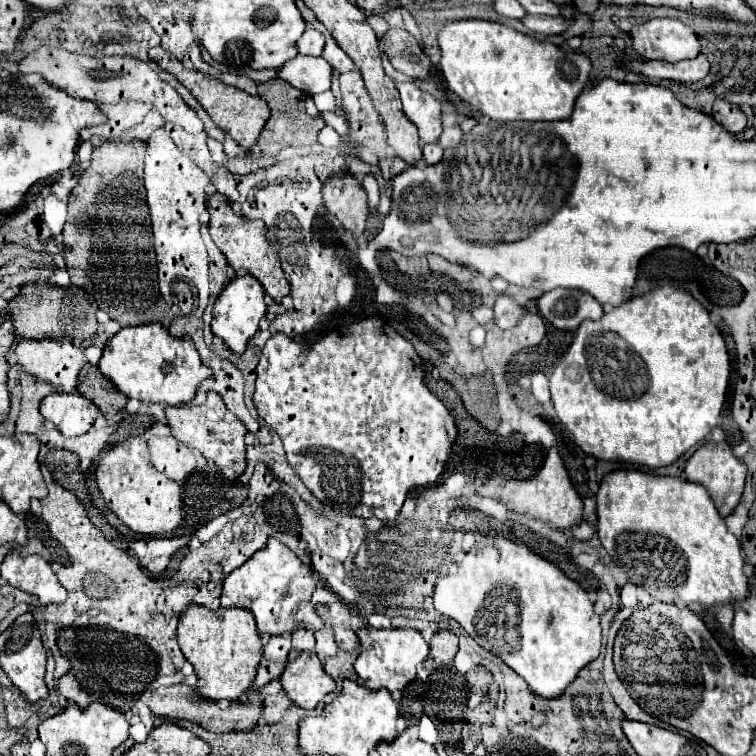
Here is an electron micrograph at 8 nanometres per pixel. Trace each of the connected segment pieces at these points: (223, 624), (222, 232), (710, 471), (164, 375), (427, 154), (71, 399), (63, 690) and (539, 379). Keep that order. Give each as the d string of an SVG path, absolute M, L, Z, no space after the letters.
M188 606L178 622L178 644L186 660L194 666L200 698L210 702L238 702L252 686L262 660L262 642L256 632L254 616L246 610L206 610L204 606Z
M214 194L208 200L208 212L210 212L210 236L216 242L216 246L220 248L220 252L226 256L226 260L234 268L234 272L254 276L264 286L266 294L276 304L280 304L280 300L290 292L290 284L284 278L284 272L280 268L280 258L270 248L264 222L262 220L248 220L244 216L236 216L232 212L228 200L222 194Z
M706 442L704 446L700 446L690 456L690 460L686 462L684 472L686 472L686 480L702 484L708 490L708 494L710 494L712 502L716 504L716 508L718 508L722 518L732 514L732 510L736 508L736 504L738 504L740 496L742 496L742 490L744 490L746 466L732 454L732 448L730 448L728 442L720 442L720 444Z
M154 322L122 328L112 338L108 338L98 362L98 370L126 398L168 406L182 406L194 400L198 384L210 378L210 370L198 358L194 344L188 338L172 338L168 330L162 330L162 326L154 326Z
M424 144L424 162L426 164L438 164L444 156L444 150L438 144Z
M56 392L56 394L48 394L40 402L40 414L48 422L52 422L62 436L72 438L86 434L94 424L94 420L98 418L100 410L78 392L70 392L70 394Z
M64 674L64 676L58 680L58 692L60 692L66 700L70 700L70 702L82 706L82 708L90 704L90 696L80 688L80 684L76 682L76 678L74 678L72 674Z
M542 372L532 374L532 394L540 404L550 402L550 390L548 390L548 378Z

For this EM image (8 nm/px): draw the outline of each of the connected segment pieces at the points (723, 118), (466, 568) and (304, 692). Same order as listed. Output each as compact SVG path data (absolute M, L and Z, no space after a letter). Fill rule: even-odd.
M716 100L714 102L712 118L722 128L726 128L732 134L738 134L738 132L742 132L746 128L746 116L744 116L744 112L738 106L734 106L730 102L724 102L724 100Z
M466 534L458 574L438 578L438 586L434 586L434 608L442 616L462 624L462 628L470 632L484 650L498 654L506 666L524 678L530 692L538 698L560 698L568 684L576 680L578 672L600 654L600 618L594 614L590 596L557 566L538 554L532 554L525 544L510 542L506 538L477 535L474 544L474 534ZM492 586L500 586L500 614L496 614L498 604L492 604L492 600L496 600L492 598Z
M290 650L280 682L286 696L306 710L316 708L316 704L336 688L334 678L326 674L318 656L300 650Z

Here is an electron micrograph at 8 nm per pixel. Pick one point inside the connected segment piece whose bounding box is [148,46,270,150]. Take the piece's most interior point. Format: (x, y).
(242, 116)

